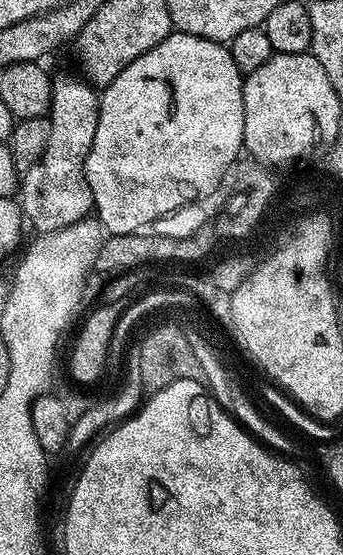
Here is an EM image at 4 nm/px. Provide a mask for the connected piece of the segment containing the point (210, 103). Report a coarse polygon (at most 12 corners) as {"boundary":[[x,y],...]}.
{"boundary":[[171,32],[101,90],[107,234],[211,196],[244,146],[229,48]]}

